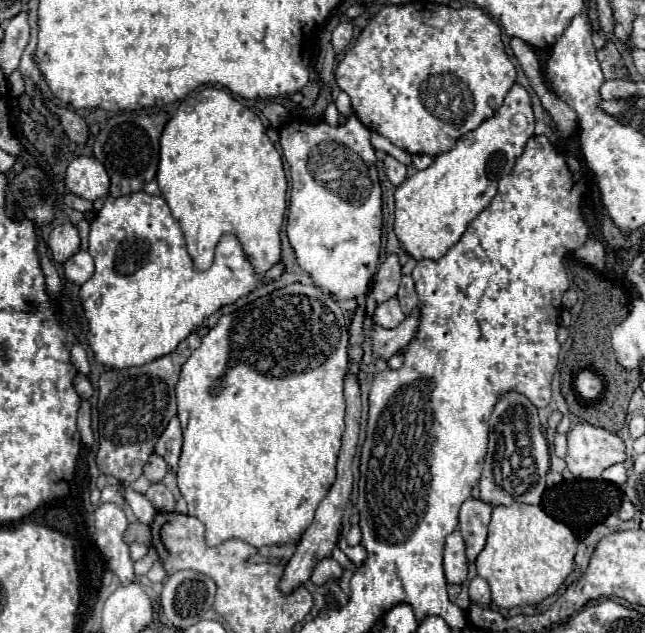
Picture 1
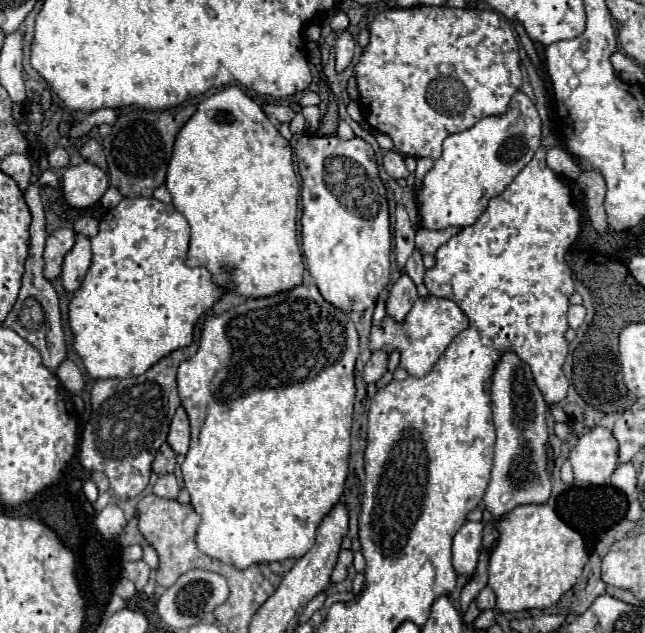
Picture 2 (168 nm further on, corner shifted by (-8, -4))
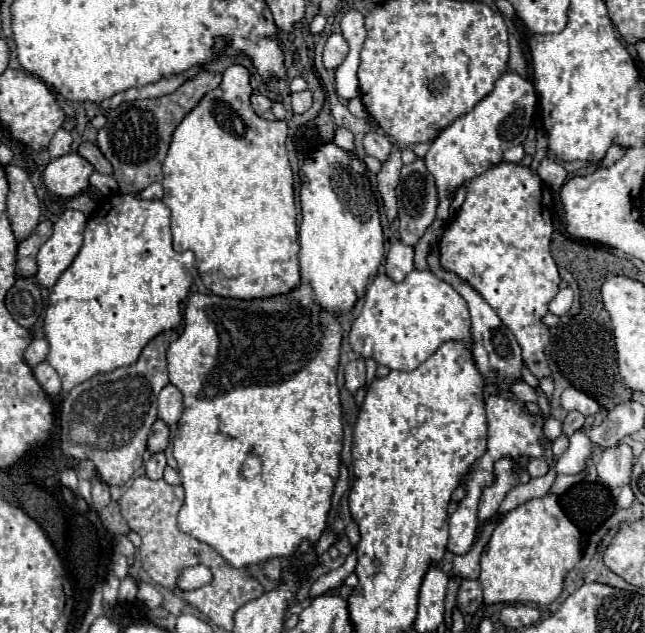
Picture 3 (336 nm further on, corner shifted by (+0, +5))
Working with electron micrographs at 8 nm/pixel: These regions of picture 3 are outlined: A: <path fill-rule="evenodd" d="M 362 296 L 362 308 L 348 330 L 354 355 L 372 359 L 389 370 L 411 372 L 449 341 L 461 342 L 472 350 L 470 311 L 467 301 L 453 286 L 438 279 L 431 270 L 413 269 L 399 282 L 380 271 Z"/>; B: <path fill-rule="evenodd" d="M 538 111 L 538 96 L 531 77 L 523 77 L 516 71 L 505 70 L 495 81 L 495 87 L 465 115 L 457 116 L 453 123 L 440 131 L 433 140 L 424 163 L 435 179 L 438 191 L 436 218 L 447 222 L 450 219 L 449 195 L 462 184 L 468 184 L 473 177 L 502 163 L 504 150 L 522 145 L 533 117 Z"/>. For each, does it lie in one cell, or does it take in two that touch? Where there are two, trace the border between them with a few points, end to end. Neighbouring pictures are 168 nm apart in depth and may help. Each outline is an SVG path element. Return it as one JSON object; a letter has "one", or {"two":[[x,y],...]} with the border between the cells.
{"A":"one","B":"one"}

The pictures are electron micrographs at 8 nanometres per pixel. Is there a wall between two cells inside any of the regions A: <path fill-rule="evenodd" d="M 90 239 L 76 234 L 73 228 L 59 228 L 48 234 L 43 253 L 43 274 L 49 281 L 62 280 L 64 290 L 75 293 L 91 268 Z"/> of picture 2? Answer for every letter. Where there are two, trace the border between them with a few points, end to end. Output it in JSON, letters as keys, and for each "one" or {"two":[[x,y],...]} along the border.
{"A":{"two":[[76,234],[72,248],[63,258],[60,277]]}}

